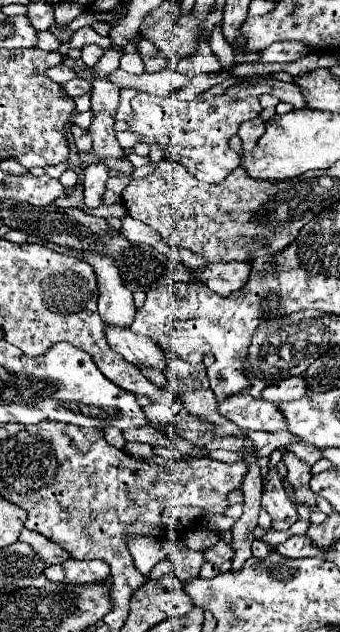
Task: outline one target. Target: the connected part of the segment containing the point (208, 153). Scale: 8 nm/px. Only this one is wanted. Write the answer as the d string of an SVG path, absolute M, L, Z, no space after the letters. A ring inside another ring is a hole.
M139 93L131 99L133 115L127 119L129 131L141 137L141 143L161 145L165 157L181 163L195 179L205 183L221 183L233 169L241 165L241 155L229 149L229 139L237 133L243 121L261 117L261 105L257 97L227 99L215 97L211 101L179 101L173 97L157 97L149 93ZM185 127L187 133L185 133Z

